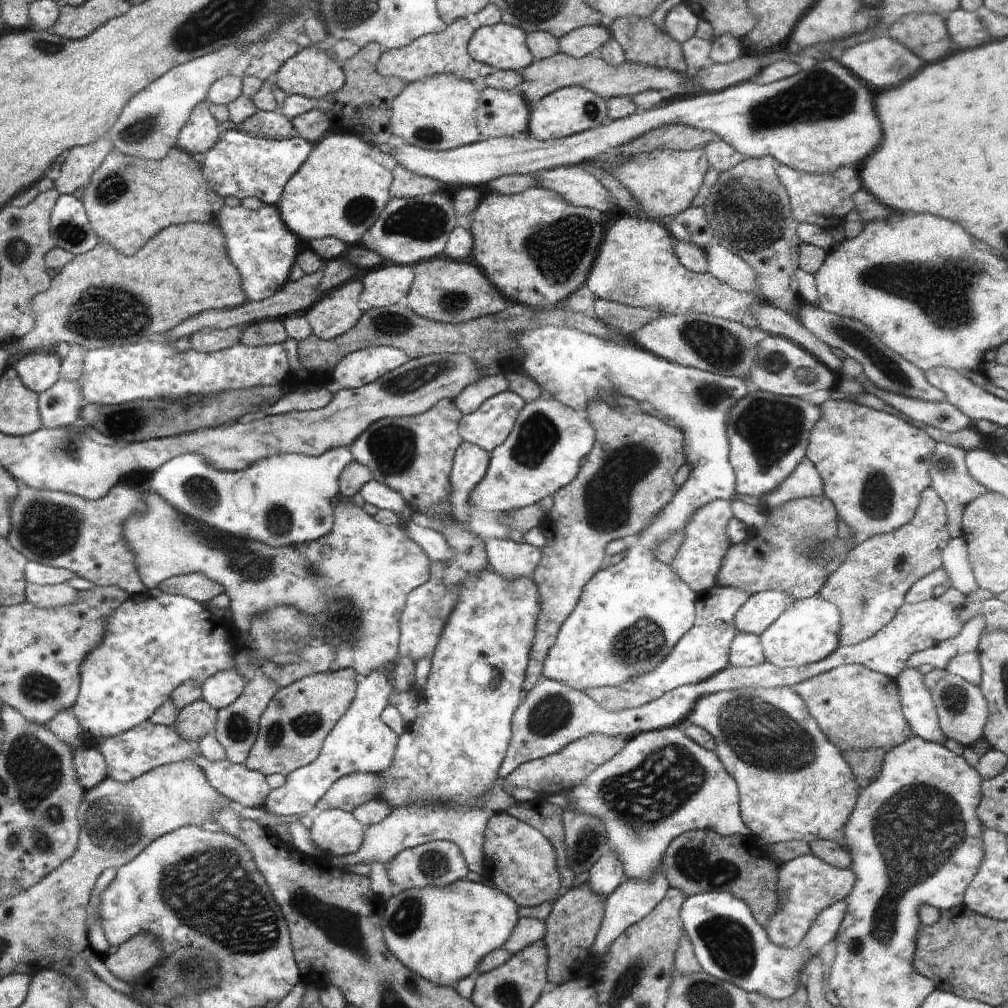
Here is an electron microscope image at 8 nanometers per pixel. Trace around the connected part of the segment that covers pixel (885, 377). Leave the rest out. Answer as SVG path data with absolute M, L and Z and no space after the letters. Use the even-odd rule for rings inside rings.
M798 298L799 305L795 316L809 330L812 331L822 342L830 348L844 350L848 357L856 359L862 365L863 372L874 384L882 388L906 395L912 398L922 399L930 402L946 400L945 394L929 383L925 371L914 366L909 360L882 344L880 336L870 332L863 322L850 320L848 317L836 316L836 314L825 311L819 306L806 303Z

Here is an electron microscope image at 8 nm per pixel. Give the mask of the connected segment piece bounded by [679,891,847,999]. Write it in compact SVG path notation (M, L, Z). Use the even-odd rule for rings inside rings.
M724 891L703 892L690 895L682 905L680 916L685 928L685 935L689 938L698 964L704 972L721 981L734 983L747 993L760 994L770 999L783 999L794 993L797 984L802 982L801 966L808 957L819 953L822 946L832 942L837 937L842 919L847 911L846 899L839 900L825 908L810 925L805 937L793 949L776 946L767 935L765 928L758 924L753 917L750 907L733 894Z

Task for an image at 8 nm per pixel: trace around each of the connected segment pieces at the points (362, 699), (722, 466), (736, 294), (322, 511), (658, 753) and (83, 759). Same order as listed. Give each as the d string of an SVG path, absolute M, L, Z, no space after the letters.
M374 671L368 676L361 678L358 681L357 696L354 698L352 706L345 712L345 716L339 720L333 730L329 732L328 738L324 740L324 746L321 748L321 754L312 763L297 768L290 772L289 775L286 775L285 783L280 788L271 789L269 798L266 799L264 810L278 816L297 816L300 819L307 812L310 812L324 798L326 791L344 775L355 772L378 775L388 771L395 758L399 735L381 719L381 714L384 708L389 706L388 698L393 689L394 678L387 673Z
M542 327L537 328L528 332L523 333L517 338L518 344L525 350L527 354L527 371L530 373L531 377L535 380L536 384L540 385L546 392L548 392L548 397L557 400L559 403L570 407L571 409L580 411L584 414L584 410L587 408L587 404L590 399L596 399L598 396L598 389L607 390L607 392L612 392L613 396L618 393L629 396L638 402L646 402L650 404L650 408L660 412L669 420L674 422L675 426L678 427L683 434L683 453L685 456L685 463L689 465L690 472L686 482L682 484L681 487L677 488L675 495L672 497L669 503L666 503L658 512L657 515L650 519L644 528L637 534L638 538L636 542L630 544L630 546L621 549L623 551L623 556L620 562L614 564L613 566L605 567L597 571L597 573L586 583L586 586L582 589L580 598L574 607L574 610L570 613L570 616L566 618L564 624L560 627L559 633L557 634L556 642L554 646L549 650L548 656L543 664L543 674L547 679L552 679L564 684L567 684L570 688L575 688L576 690L582 691L583 693L589 688L598 687L618 687L618 684L622 682L628 682L632 676L638 676L638 674L643 675L647 673L648 670L656 668L664 656L668 656L668 652L674 648L674 645L692 628L695 621L695 602L698 598L698 593L687 585L677 573L674 567L669 564L662 562L657 557L657 548L661 546L669 537L673 537L678 532L684 532L686 525L694 518L695 512L698 512L699 508L706 506L709 502L716 499L728 499L731 501L730 497L735 492L735 472L733 471L732 465L729 459L729 440L726 434L726 417L730 408L740 400L748 390L752 388L758 388L760 390L772 393L775 395L784 395L787 397L800 397L810 395L812 392L820 392L820 390L833 390L837 386L839 380L838 374L830 370L825 363L820 362L813 354L810 354L805 348L798 346L795 342L778 335L769 335L764 340L758 343L757 359L755 360L754 366L750 369L748 383L744 382L742 379L727 377L724 375L719 375L718 373L711 373L710 371L703 371L700 369L695 369L694 367L685 367L680 363L670 362L654 353L645 351L638 346L632 344L626 344L626 342L612 342L605 341L594 335L589 335L588 333L581 333L577 330L566 330L566 328L550 328Z
M626 214L616 216L614 224L604 236L600 252L596 255L596 264L592 266L585 285L598 299L650 307L664 315L686 314L696 310L692 313L728 319L751 329L756 327L749 306L758 303L761 298L752 293L735 291L708 272L696 274L684 268L672 250L671 237L665 223Z
M332 447L320 456L310 457L300 453L268 455L241 471L215 469L200 455L175 456L144 480L145 488L168 501L183 517L216 532L236 539L262 542L266 546L296 546L308 544L332 530L332 504L330 498L340 492L341 472L353 461L348 447Z
M680 730L638 734L608 764L601 764L577 787L559 795L544 796L544 800L556 802L562 810L572 807L602 820L608 832L608 851L614 851L619 856L627 879L649 879L657 866L662 865L663 854L672 840L689 830L709 830L722 836L752 835L740 816L737 782L718 760L715 751L704 750Z
M82 744L75 753L78 778L86 790L100 784L107 776L104 757L92 746Z

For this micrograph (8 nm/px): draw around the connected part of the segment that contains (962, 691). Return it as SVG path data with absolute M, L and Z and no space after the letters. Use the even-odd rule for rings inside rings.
M947 673L930 690L935 704L941 731L965 748L972 747L984 738L983 730L988 722L988 705L978 685L973 685L959 676Z

